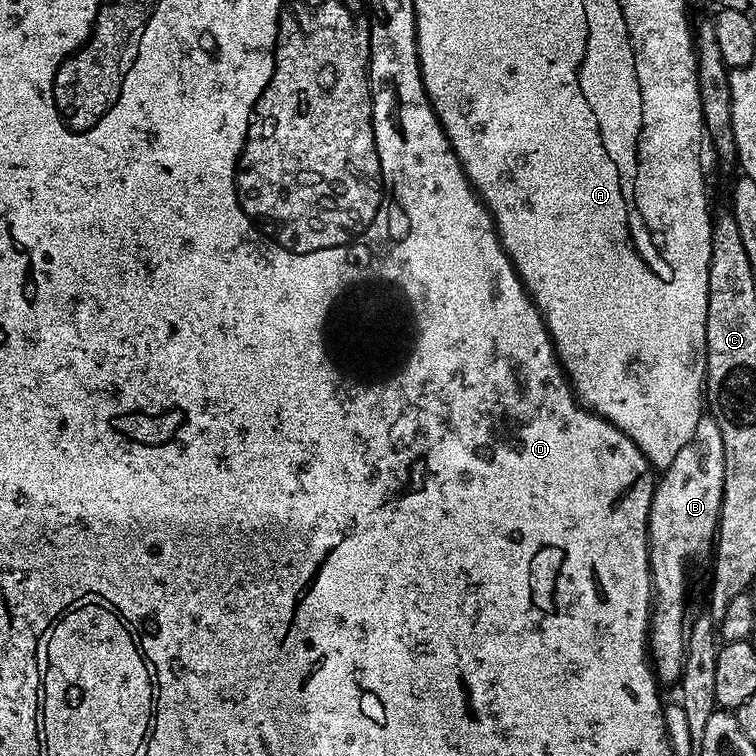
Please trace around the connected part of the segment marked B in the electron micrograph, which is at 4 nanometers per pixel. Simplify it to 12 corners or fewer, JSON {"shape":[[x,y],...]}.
{"shape":[[710,414],[648,515],[650,660],[680,679],[688,563],[714,548],[726,478]]}

